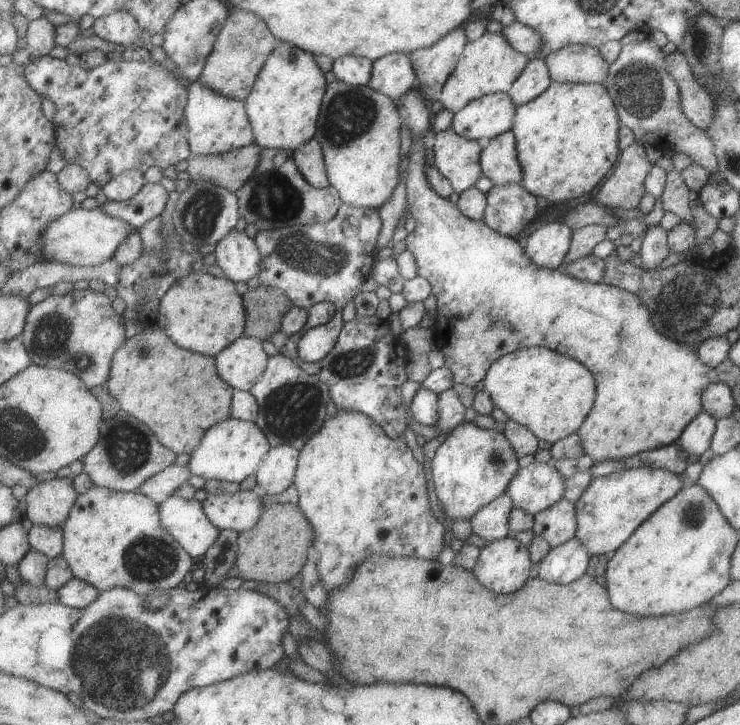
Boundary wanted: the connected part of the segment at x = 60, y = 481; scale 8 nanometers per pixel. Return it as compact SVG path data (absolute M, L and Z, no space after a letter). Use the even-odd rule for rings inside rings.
M56 476L53 479L44 480L37 483L25 496L27 504L25 516L29 517L35 525L63 526L70 517L69 513L79 496L80 494L75 490L74 479Z

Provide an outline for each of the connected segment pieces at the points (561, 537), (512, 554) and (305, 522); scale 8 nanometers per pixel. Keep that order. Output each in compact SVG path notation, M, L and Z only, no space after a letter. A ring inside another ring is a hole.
M563 497L532 517L534 520L532 534L542 538L550 549L567 542L574 536L576 527L574 503Z
M512 537L487 543L472 569L477 580L497 594L515 593L534 575L528 547Z
M269 501L260 521L251 530L240 533L238 539L238 576L259 583L284 583L299 576L307 564L307 552L314 546L316 530L299 504Z

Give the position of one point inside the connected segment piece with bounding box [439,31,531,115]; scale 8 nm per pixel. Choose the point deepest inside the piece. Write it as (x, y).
(490, 64)

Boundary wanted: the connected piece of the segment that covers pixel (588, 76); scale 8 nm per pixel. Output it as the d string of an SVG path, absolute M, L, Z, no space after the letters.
M572 44L561 47L544 57L551 81L558 83L599 83L603 85L608 62L599 54L598 47Z

